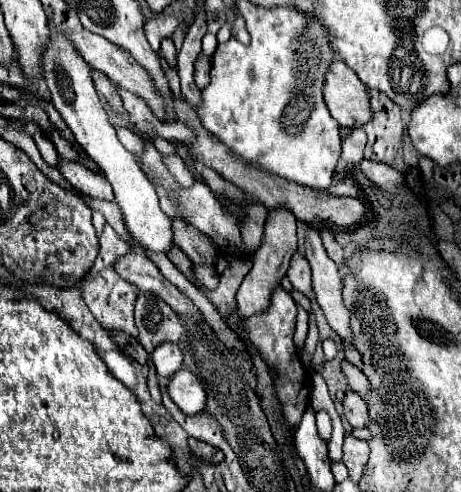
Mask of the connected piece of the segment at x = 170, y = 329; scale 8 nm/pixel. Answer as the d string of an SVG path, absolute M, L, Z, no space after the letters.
M139 292L135 304L135 324L139 328L139 342L151 354L163 342L179 344L185 338L181 318L167 308L167 304L149 292Z

